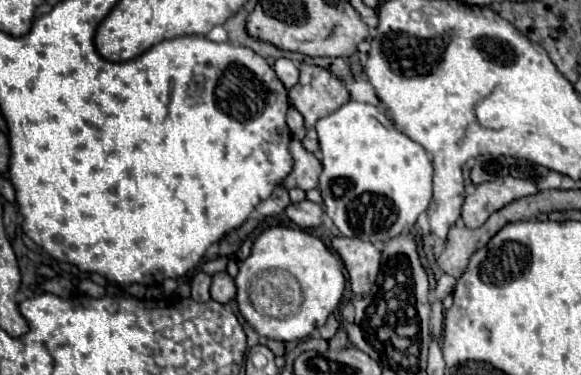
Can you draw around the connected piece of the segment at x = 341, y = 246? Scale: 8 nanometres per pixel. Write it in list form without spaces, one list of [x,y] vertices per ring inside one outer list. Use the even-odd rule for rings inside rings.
[[[346,236],[334,238],[332,248],[338,252],[348,270],[352,290],[356,294],[370,292],[380,270],[380,250],[370,242]]]

